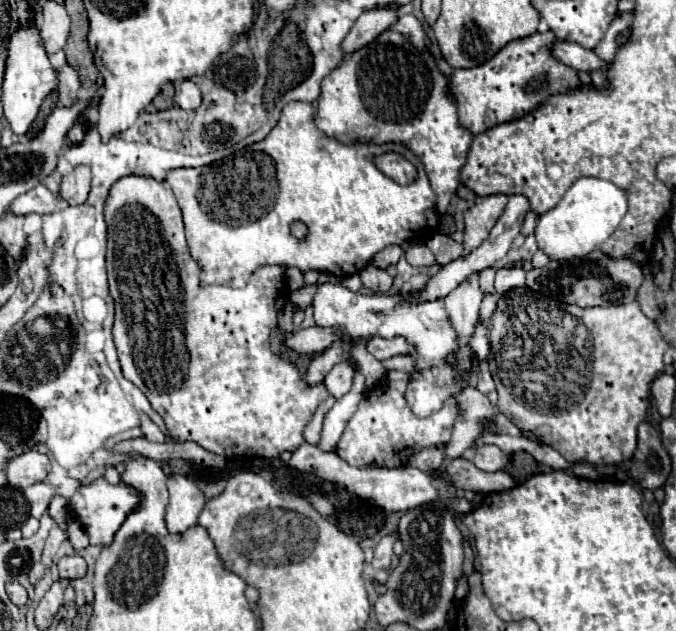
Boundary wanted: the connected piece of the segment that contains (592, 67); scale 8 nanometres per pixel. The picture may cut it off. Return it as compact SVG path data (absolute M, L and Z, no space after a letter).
M557 42L553 48L553 54L567 66L575 68L575 70L583 70L583 72L595 72L595 70L609 70L609 64L605 60L601 60L593 50L587 50L579 44L571 44L571 42Z

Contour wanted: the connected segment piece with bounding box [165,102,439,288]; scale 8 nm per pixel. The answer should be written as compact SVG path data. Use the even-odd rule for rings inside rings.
M289 102L283 112L281 112L281 118L277 122L277 126L269 132L269 136L257 144L251 144L245 148L243 154L237 154L233 158L233 168L231 168L231 180L229 180L229 166L221 166L221 168L215 168L213 164L209 166L201 166L201 168L175 168L173 172L169 172L169 176L165 178L165 182L171 186L177 202L179 202L179 208L183 212L183 220L185 220L185 232L187 232L187 242L189 242L189 250L191 250L191 256L193 260L201 266L201 284L227 284L227 286L235 286L235 288L243 288L247 284L247 280L251 278L251 274L259 268L259 266L269 266L269 264L279 264L279 266L295 266L299 268L301 272L307 272L307 270L321 270L321 272L331 272L339 278L345 278L349 274L357 274L359 270L363 270L371 258L385 246L389 244L403 244L403 242L413 242L413 240L429 240L431 236L437 234L437 228L439 228L439 214L435 210L435 194L429 186L429 178L425 174L425 168L421 164L421 160L417 160L417 156L413 156L413 152L409 148L405 148L403 144L393 144L393 142L387 142L387 144L365 144L365 142L355 142L355 144L343 144L331 136L325 136L313 122L315 118L315 106L309 104L309 102ZM383 152L399 152L403 154L407 160L411 160L415 166L417 166L417 172L419 172L419 178L409 184L409 186L401 186L397 182L393 182L391 178L383 176L383 172L377 170L377 166L369 160L369 158L375 158ZM293 222L303 222L307 226L307 234L303 238L297 238L293 236L291 232L291 226Z

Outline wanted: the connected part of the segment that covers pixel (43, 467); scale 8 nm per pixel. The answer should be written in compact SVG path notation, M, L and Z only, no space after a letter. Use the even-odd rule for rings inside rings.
M35 450L19 454L7 466L9 484L15 486L15 488L33 486L33 484L45 480L45 476L49 472L51 472L51 460L49 460L49 456L41 454L41 452L35 452Z

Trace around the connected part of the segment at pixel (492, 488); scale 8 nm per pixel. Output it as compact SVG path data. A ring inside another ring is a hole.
M465 458L451 460L447 466L447 472L449 472L453 484L463 490L491 494L491 492L501 492L501 490L509 490L509 488L517 486L517 480L511 474L507 474L503 470L493 472L493 474L483 472Z

